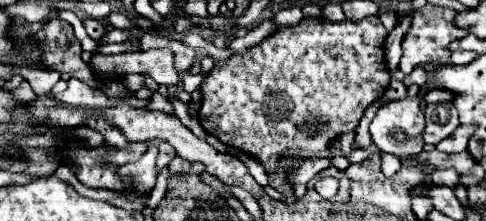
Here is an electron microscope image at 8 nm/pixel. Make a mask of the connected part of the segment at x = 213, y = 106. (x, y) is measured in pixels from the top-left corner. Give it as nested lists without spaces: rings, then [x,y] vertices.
[[[367,16],[359,22],[305,18],[297,26],[283,28],[267,36],[261,44],[233,54],[225,62],[215,62],[215,68],[201,84],[199,122],[207,134],[219,138],[223,144],[257,158],[267,170],[269,186],[283,194],[281,202],[293,204],[299,198],[287,182],[287,172],[301,166],[301,162],[309,156],[329,150],[343,132],[355,130],[367,106],[383,98],[389,88],[391,72],[383,52],[385,38],[387,30],[377,16]]]

